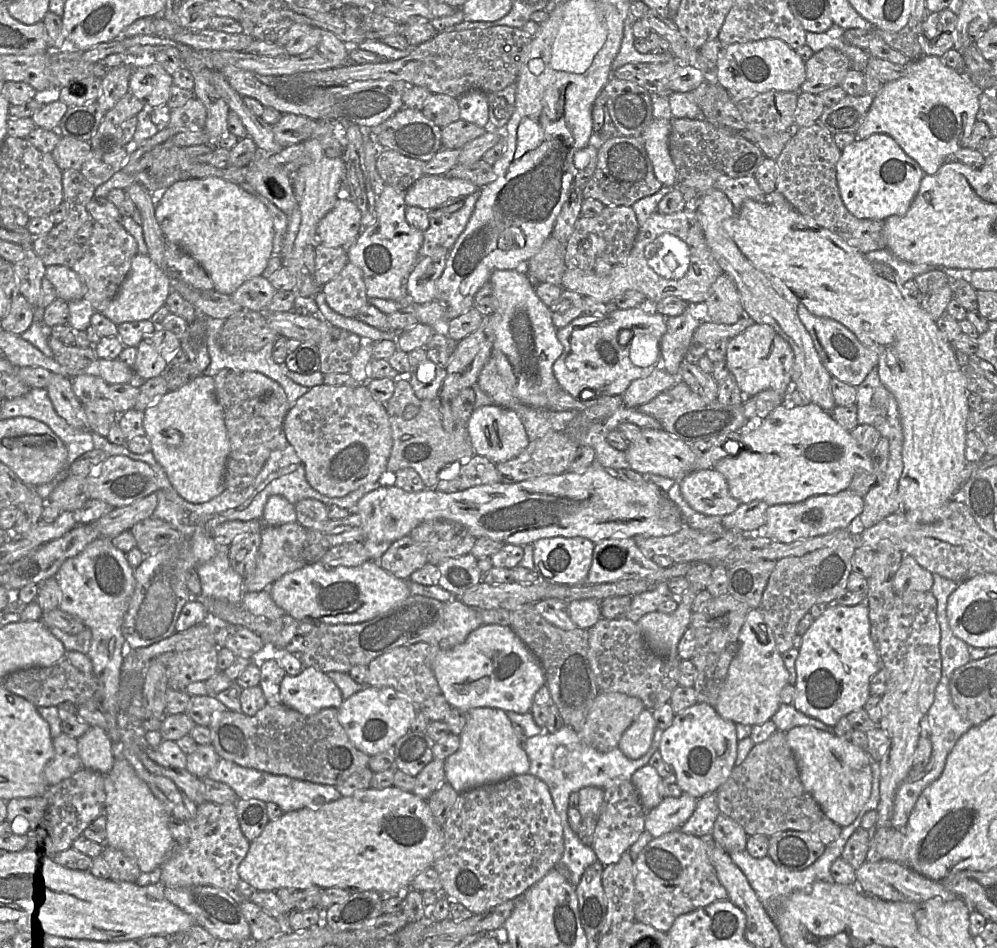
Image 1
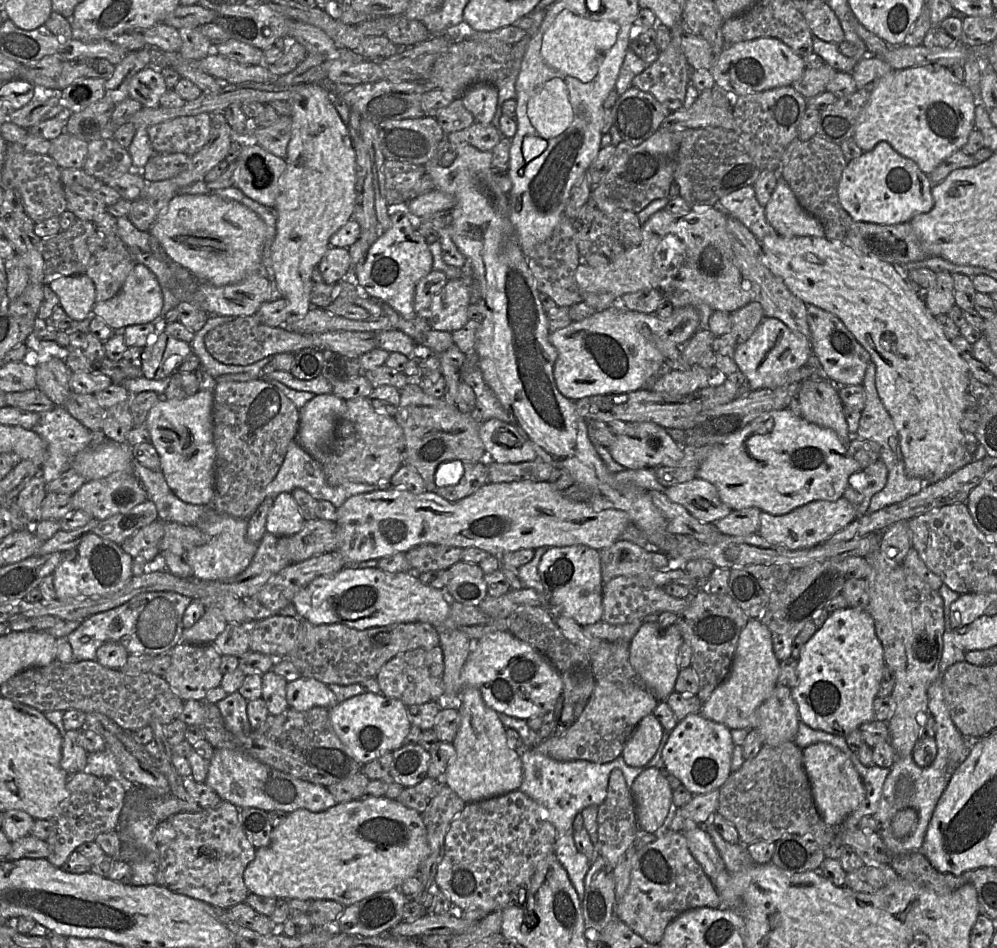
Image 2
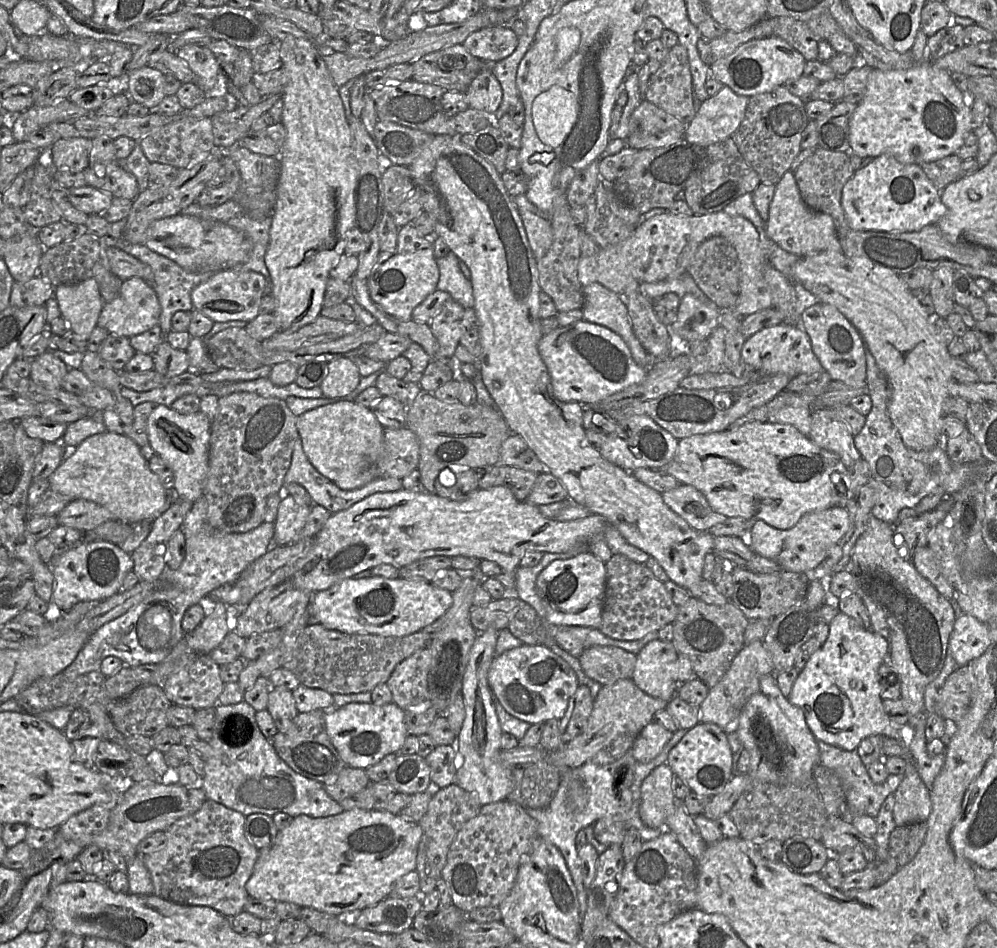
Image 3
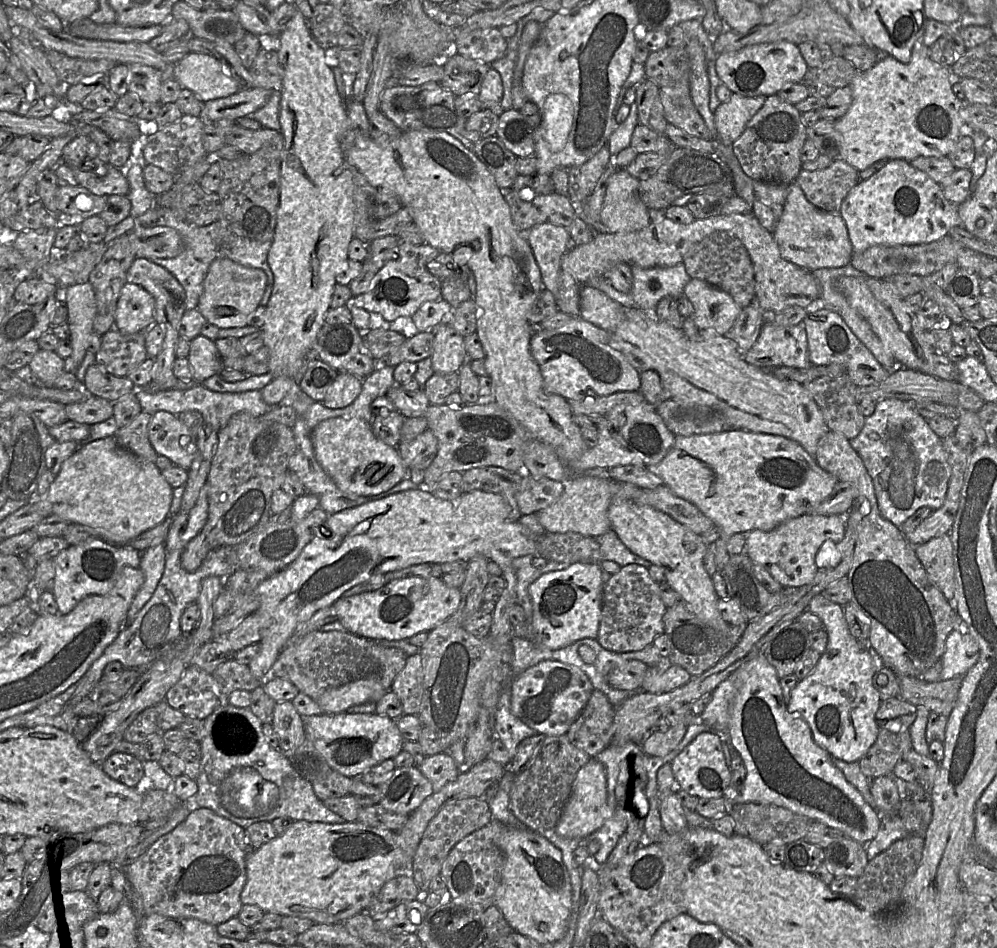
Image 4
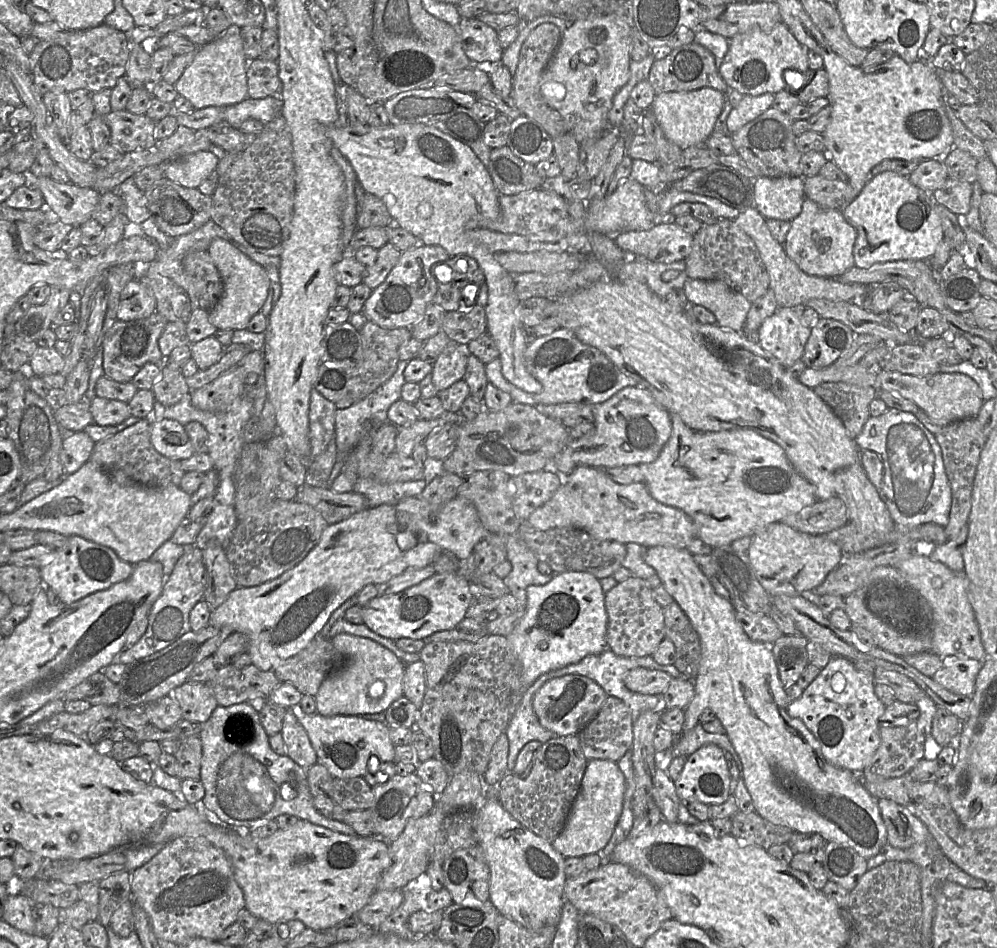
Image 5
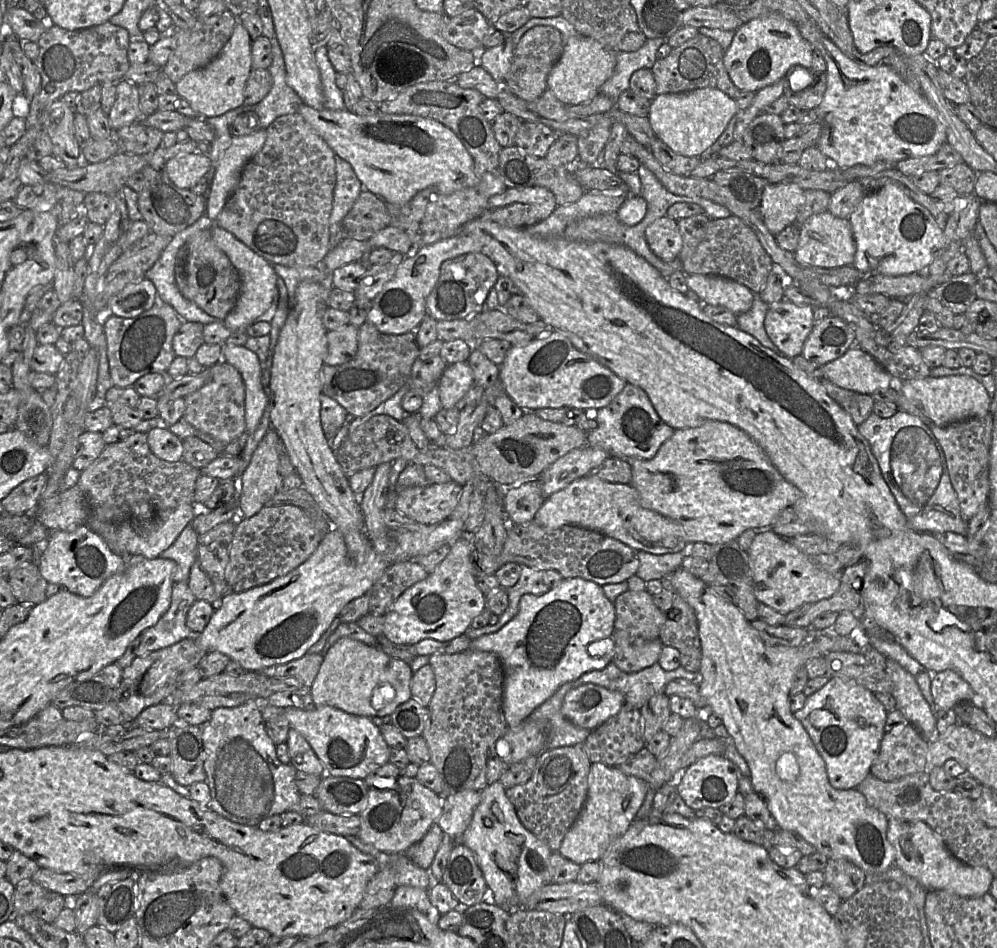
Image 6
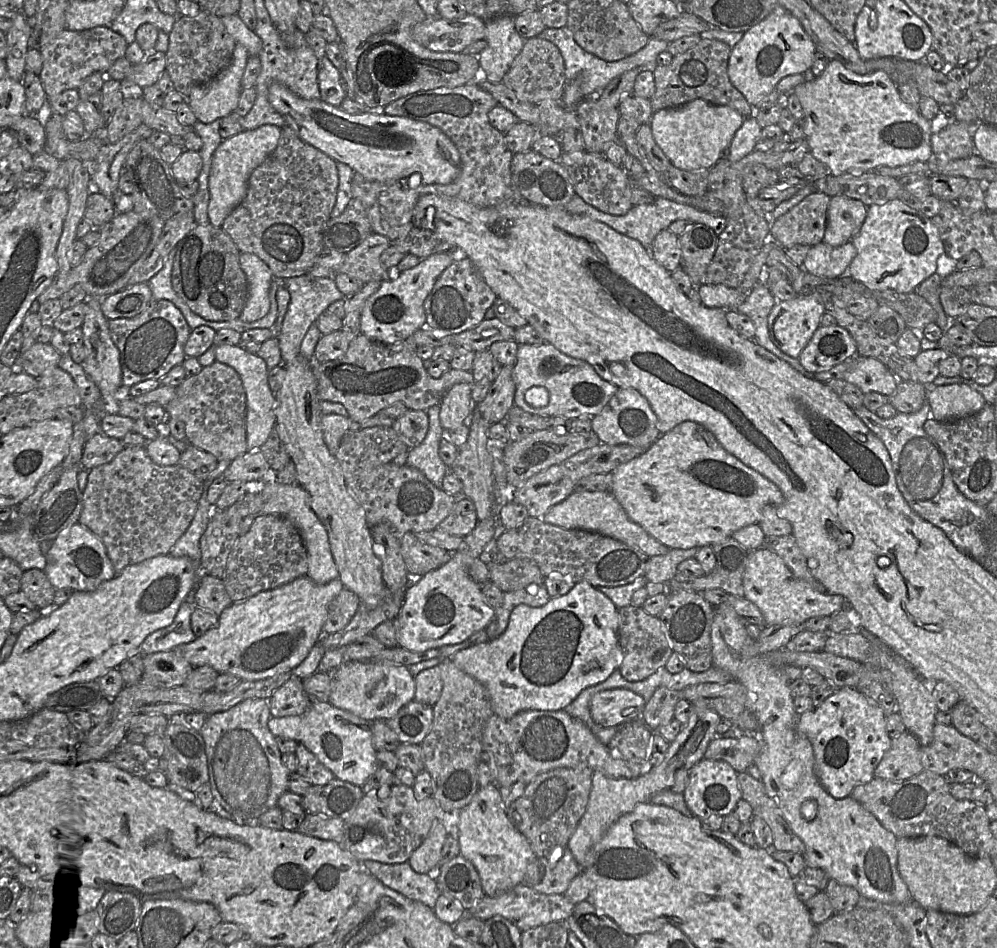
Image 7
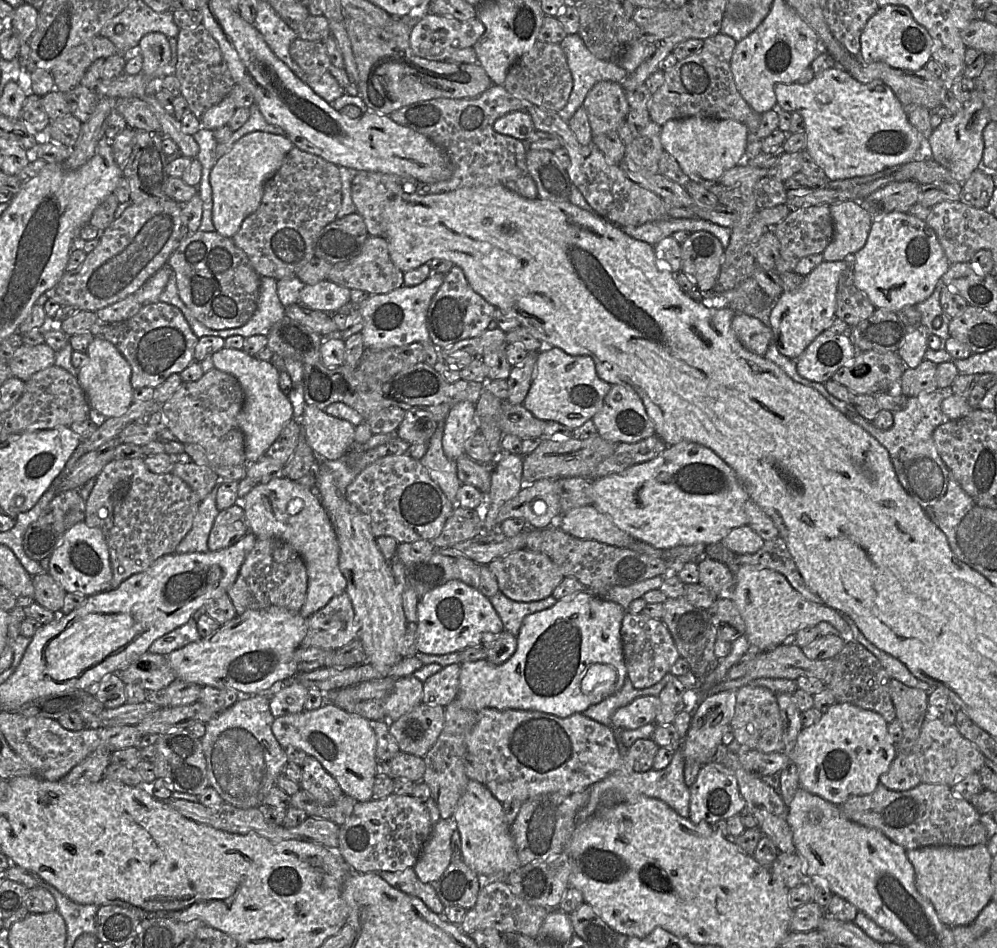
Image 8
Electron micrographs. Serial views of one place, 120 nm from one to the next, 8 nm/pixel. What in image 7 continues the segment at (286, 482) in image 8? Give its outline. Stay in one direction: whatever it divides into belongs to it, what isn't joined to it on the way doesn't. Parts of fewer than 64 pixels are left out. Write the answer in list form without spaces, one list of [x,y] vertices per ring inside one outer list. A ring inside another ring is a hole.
[[[276,480],[265,481],[259,492],[263,497],[264,506],[258,515],[278,515],[290,520],[299,530],[308,556],[309,579],[323,585],[339,578],[339,571],[334,561],[327,531],[310,506],[308,492],[298,485],[283,485]]]

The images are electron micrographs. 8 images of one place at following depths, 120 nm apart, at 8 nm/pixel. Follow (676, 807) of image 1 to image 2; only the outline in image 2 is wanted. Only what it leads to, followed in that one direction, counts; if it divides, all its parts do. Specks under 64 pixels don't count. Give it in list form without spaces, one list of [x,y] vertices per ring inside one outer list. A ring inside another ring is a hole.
[[[719,790],[694,795],[690,802],[676,808],[668,830],[680,832],[700,826],[717,813],[718,804]]]

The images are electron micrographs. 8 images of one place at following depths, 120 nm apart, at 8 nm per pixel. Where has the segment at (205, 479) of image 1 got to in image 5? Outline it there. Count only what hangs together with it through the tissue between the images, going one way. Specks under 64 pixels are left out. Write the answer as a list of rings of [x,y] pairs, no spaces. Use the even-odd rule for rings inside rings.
[[[172,419],[152,422],[150,441],[155,450],[171,460],[189,459],[195,454],[184,426]]]

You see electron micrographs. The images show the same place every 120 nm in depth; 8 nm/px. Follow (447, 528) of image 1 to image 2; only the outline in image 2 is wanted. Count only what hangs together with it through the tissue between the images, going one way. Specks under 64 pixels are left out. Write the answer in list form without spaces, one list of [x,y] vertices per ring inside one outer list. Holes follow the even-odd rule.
[[[421,544],[407,552],[412,573],[447,570],[461,561],[463,548],[440,544]]]

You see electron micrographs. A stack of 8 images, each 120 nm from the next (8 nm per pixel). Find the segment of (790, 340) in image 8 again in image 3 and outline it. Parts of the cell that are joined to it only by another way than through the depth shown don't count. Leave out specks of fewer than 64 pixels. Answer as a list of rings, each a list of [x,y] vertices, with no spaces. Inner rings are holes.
[[[787,171],[775,185],[775,193],[770,204],[766,221],[766,234],[783,250],[798,257],[808,257],[821,252],[840,252],[834,221],[826,213],[809,208],[801,198],[794,174]],[[785,323],[763,328],[746,339],[741,349],[741,360],[763,376],[787,374],[796,376],[804,373],[817,373],[823,368],[814,354],[810,339],[800,324]]]

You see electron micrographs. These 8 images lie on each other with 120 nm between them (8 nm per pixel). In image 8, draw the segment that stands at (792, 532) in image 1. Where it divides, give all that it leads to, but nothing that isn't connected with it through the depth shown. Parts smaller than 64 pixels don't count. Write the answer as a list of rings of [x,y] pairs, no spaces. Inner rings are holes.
[[[750,565],[740,566],[736,573],[736,585],[728,597],[734,601],[745,622],[744,635],[754,654],[788,643],[798,631],[816,626],[820,622],[830,623],[843,640],[850,641],[853,637],[843,614],[825,604],[806,599],[786,577],[771,569],[755,569]]]

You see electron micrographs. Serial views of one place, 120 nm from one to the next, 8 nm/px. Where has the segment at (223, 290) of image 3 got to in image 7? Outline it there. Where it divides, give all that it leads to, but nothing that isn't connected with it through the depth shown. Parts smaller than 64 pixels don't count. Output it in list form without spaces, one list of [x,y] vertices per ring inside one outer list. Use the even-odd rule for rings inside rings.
[[[241,252],[239,263],[248,283],[248,299],[239,319],[254,322],[269,311],[269,291],[274,276],[268,265],[252,253]]]

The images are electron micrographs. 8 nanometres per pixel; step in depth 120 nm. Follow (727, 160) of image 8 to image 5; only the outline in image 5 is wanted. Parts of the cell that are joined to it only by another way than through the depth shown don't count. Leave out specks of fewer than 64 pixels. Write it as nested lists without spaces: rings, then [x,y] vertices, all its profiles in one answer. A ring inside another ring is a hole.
[[[710,87],[691,91],[656,94],[651,110],[666,138],[682,150],[691,146],[705,145],[711,136],[725,102],[725,94]]]

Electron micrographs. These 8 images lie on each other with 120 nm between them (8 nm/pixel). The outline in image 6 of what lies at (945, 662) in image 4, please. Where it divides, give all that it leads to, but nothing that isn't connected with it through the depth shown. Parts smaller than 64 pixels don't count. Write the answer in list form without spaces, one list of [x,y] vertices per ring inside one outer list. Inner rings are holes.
[[[951,669],[932,673],[931,693],[937,708],[954,708],[964,701],[976,700],[968,682]]]

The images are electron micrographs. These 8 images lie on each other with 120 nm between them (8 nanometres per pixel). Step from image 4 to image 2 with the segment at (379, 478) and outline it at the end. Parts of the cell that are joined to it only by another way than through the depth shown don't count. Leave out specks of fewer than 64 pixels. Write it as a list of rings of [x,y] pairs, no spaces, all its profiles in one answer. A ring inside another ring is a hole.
[[[333,393],[315,395],[299,410],[299,430],[297,442],[317,462],[324,460],[324,452],[329,452],[335,435],[338,419],[345,411],[345,401]]]

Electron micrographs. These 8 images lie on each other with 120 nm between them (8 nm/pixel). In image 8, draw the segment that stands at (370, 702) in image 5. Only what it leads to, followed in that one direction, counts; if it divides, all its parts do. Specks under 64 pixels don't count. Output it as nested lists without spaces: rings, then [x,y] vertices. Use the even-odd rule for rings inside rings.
[[[413,675],[396,679],[394,688],[385,701],[384,720],[394,721],[422,703],[423,682]]]

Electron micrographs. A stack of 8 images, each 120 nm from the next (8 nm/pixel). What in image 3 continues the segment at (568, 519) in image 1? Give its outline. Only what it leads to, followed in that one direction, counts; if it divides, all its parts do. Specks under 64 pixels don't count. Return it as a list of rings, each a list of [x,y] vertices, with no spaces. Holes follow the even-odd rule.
[[[505,486],[478,488],[463,501],[402,489],[374,493],[330,516],[315,536],[306,565],[290,580],[297,589],[314,594],[381,564],[400,569],[433,556],[490,560],[515,573],[521,559],[529,552],[565,553],[578,546],[585,546],[585,552],[606,564],[613,555],[604,538],[608,524],[599,514],[572,521],[546,518],[538,506],[517,500]]]

